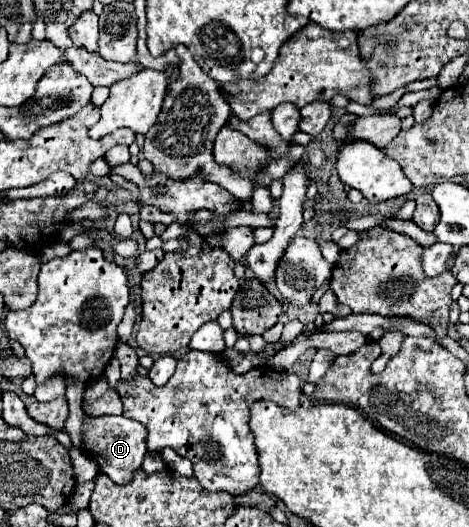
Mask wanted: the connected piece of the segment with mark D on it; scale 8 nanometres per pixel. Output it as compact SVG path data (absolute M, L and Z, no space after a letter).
M98 417L90 419L84 427L84 443L88 453L98 463L100 473L106 473L116 483L128 483L132 473L142 465L146 453L146 427L134 419L126 417Z

